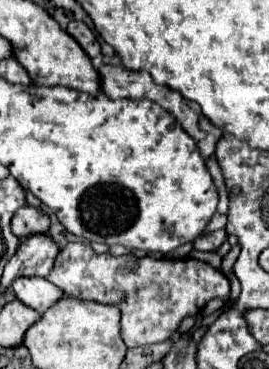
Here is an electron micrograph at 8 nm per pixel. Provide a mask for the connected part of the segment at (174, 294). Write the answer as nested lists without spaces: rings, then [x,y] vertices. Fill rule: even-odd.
[[[68,243],[54,263],[54,269],[46,277],[50,283],[60,287],[64,295],[70,297],[82,297],[98,303],[114,303],[122,311],[122,341],[128,349],[144,347],[152,343],[162,343],[170,339],[182,319],[196,317],[212,299],[222,299],[224,303],[230,301],[230,281],[224,273],[216,271],[210,263],[194,259],[194,257],[182,257],[182,259],[152,259],[152,257],[138,257],[138,255],[120,255],[114,257],[110,253],[96,253],[88,243]]]

